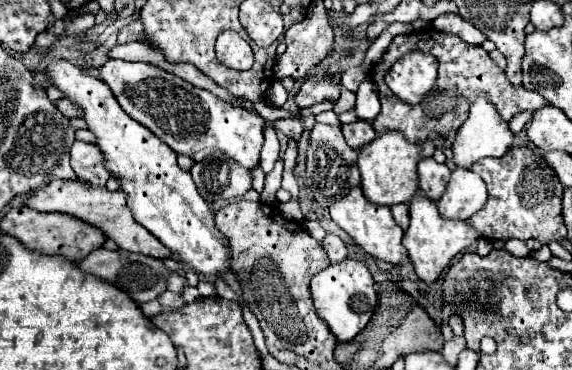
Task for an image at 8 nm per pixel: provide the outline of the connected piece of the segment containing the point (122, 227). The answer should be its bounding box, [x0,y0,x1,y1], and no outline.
[23,180,171,258]

